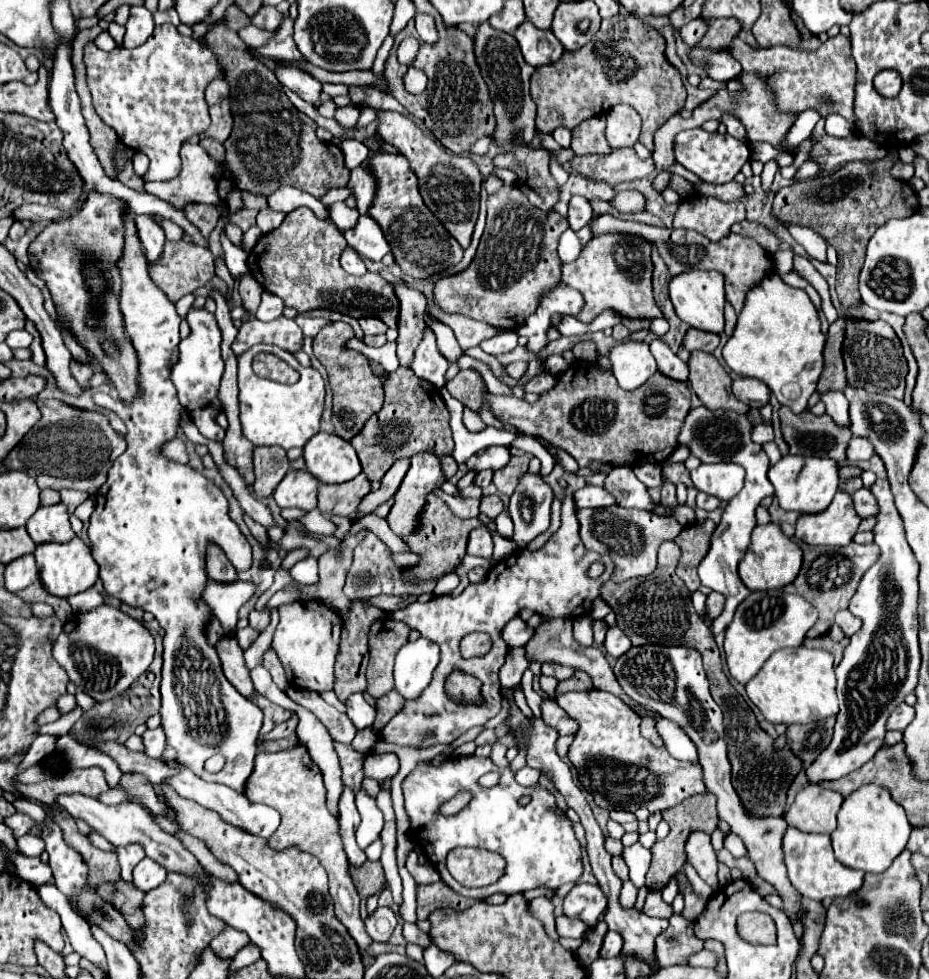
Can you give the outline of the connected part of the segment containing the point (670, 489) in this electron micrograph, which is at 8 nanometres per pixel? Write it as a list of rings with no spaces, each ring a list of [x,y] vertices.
[[[663,481],[663,487],[661,487],[661,503],[663,505],[677,505],[677,499],[675,499],[675,485],[671,481]]]

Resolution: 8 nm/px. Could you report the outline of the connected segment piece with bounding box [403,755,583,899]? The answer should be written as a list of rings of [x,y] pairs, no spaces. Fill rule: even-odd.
[[[463,757],[463,759],[447,759],[441,767],[431,767],[427,763],[419,763],[415,767],[415,771],[411,775],[405,777],[403,781],[403,795],[405,795],[405,811],[411,819],[411,829],[413,833],[417,833],[417,839],[423,847],[423,853],[427,855],[427,859],[431,861],[431,865],[439,871],[441,879],[459,895],[465,897],[473,897],[473,899],[483,899],[489,897],[493,893],[505,893],[505,895],[513,895],[513,893],[523,893],[527,889],[535,889],[535,887],[545,887],[545,889],[557,889],[565,883],[579,883],[579,877],[583,875],[583,853],[581,853],[581,843],[577,841],[571,823],[567,819],[557,817],[555,813],[551,813],[551,807],[555,807],[555,797],[551,791],[543,789],[541,785],[537,787],[521,787],[517,785],[517,781],[513,779],[511,769],[499,769],[501,777],[499,783],[492,788],[483,788],[477,785],[477,779],[481,775],[485,775],[487,771],[497,771],[497,767],[493,769],[493,761],[489,757]],[[459,791],[469,791],[471,793],[471,801],[465,809],[461,809],[457,815],[441,815],[439,807],[453,799]],[[523,795],[531,797],[531,803],[527,803],[525,807],[519,805],[519,799]],[[455,847],[483,847],[489,851],[495,851],[499,855],[505,857],[507,867],[505,867],[505,875],[495,883],[495,885],[485,885],[479,889],[467,889],[463,885],[459,885],[451,873],[445,867],[445,857],[449,851],[453,851]]]

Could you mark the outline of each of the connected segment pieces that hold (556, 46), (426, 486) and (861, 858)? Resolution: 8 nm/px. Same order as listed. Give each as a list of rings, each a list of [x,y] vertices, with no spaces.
[[[525,21],[517,31],[515,39],[521,47],[521,53],[525,61],[531,67],[543,67],[543,65],[553,65],[559,61],[563,55],[561,43],[557,43],[557,37],[551,31],[541,31],[533,27],[529,21]]]
[[[421,451],[417,455],[411,457],[411,467],[401,483],[401,487],[397,489],[395,497],[393,497],[393,507],[387,515],[387,523],[391,527],[391,531],[399,537],[407,537],[413,529],[413,533],[417,531],[417,525],[421,525],[421,513],[425,509],[425,503],[427,503],[427,495],[433,493],[435,489],[439,489],[443,483],[445,483],[445,475],[441,471],[441,459],[433,453],[433,451]]]
[[[865,785],[845,797],[837,815],[837,829],[831,833],[831,841],[837,861],[841,861],[845,867],[865,873],[883,873],[905,849],[909,831],[911,825],[905,817],[903,807],[895,803],[883,787]]]

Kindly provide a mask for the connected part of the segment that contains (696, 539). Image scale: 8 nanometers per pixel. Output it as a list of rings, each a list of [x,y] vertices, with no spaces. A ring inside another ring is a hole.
[[[713,521],[691,523],[691,525],[683,527],[683,531],[675,539],[675,543],[683,551],[675,572],[685,581],[689,591],[697,591],[701,585],[699,577],[697,577],[697,565],[709,551],[709,539],[711,539],[713,529],[715,529]]]

